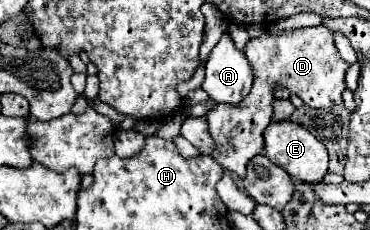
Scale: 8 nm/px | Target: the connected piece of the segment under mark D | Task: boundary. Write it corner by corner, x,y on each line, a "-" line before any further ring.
321,25
293,31
267,31
261,37
249,39
245,45
245,55
255,77
247,99
243,99
239,107
217,103
205,113
209,133
217,145
213,159
239,177
245,177
247,161
263,151
263,131
272,122
273,91
277,87
285,87
313,109
339,105
343,103
341,93
345,91
345,71
349,67
349,63
337,53
331,31

